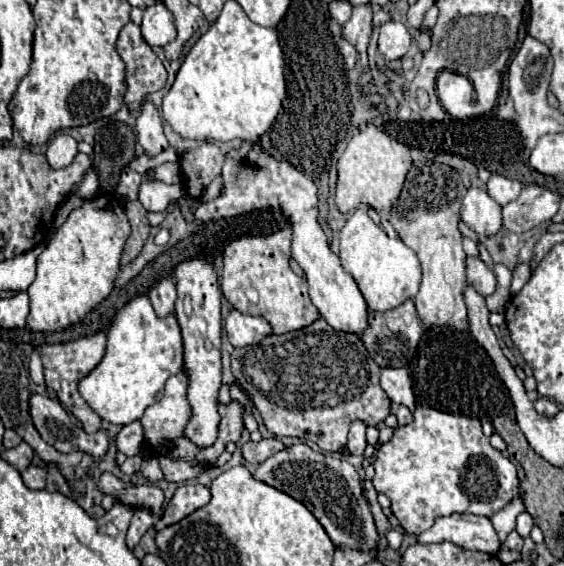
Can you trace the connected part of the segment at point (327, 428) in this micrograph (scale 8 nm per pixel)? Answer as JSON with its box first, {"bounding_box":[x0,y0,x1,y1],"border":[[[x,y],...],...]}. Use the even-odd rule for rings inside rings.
{"bounding_box":[233,318,391,452],"border":[[[325,318],[315,320],[311,326],[287,334],[271,334],[259,346],[237,348],[233,352],[233,376],[251,396],[253,406],[259,410],[263,424],[273,436],[293,436],[301,440],[315,442],[325,452],[341,452],[347,444],[349,424],[357,418],[365,420],[369,426],[377,426],[389,416],[391,402],[383,388],[379,386],[381,368],[369,356],[363,340],[357,334],[337,332],[329,328]]]}

